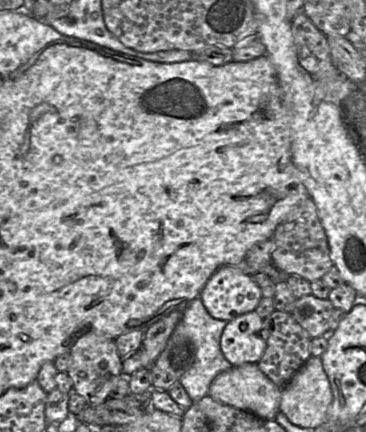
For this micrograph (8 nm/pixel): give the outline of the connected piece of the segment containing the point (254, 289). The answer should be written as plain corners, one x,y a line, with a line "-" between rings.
223,266
206,282
199,298
213,318
230,322
255,311
262,293
251,275
241,267

